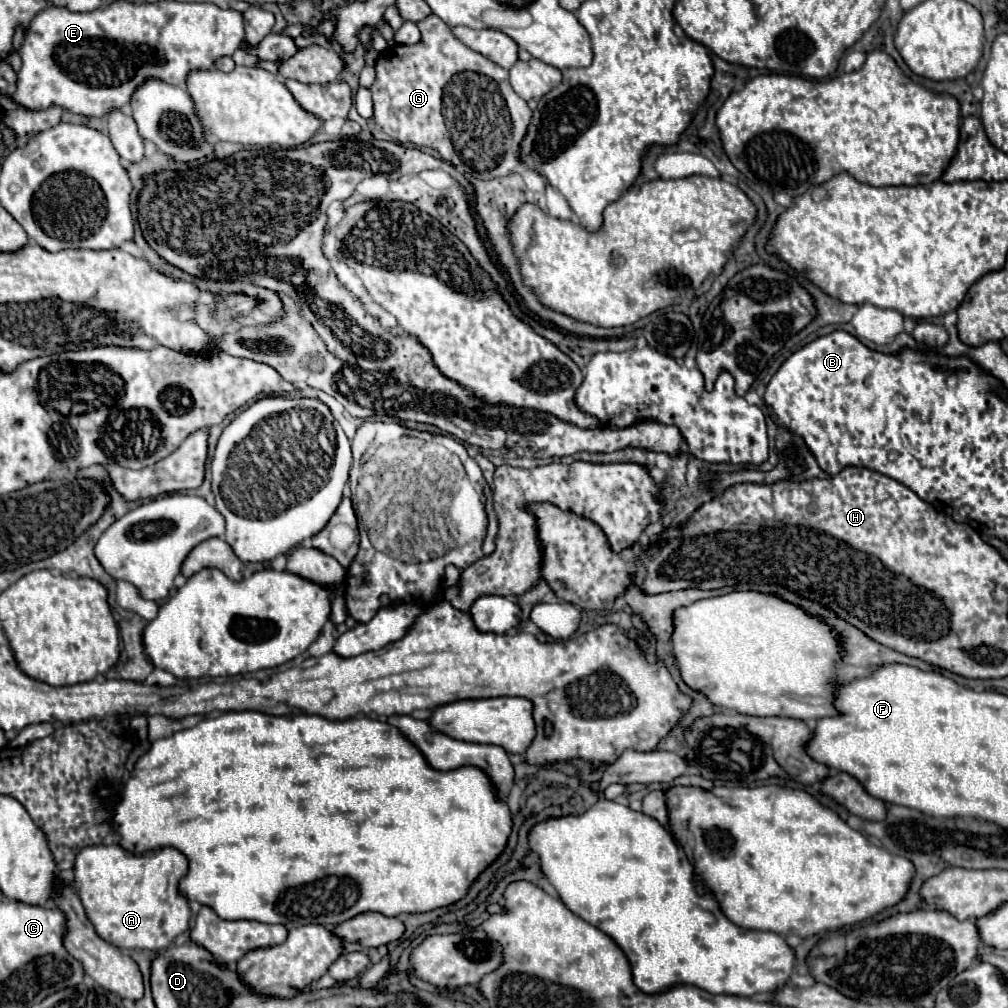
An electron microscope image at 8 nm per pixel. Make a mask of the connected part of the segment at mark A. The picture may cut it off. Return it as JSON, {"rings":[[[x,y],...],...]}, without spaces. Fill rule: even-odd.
{"rings":[[[95,845],[79,851],[75,859],[75,877],[73,885],[79,891],[79,899],[85,907],[89,921],[93,923],[97,935],[107,943],[119,949],[147,949],[147,951],[165,951],[171,947],[177,935],[189,929],[191,909],[187,899],[179,893],[179,881],[189,869],[187,857],[171,847],[163,847],[147,853],[129,853],[119,845]]]}

